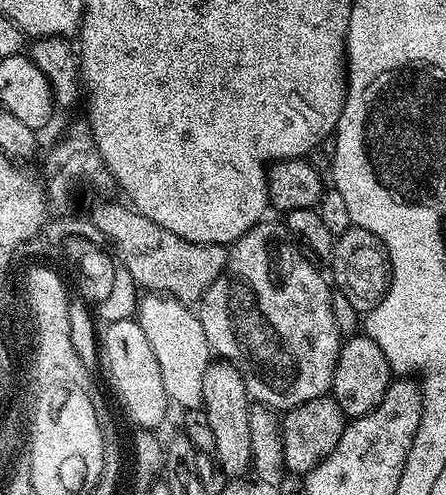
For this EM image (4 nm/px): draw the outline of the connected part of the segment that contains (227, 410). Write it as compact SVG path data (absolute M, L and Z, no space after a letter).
M219 358L208 365L203 383L203 412L209 418L209 427L213 429L215 439L214 459L220 473L227 476L239 476L251 466L249 454L249 397L243 376L233 364Z

